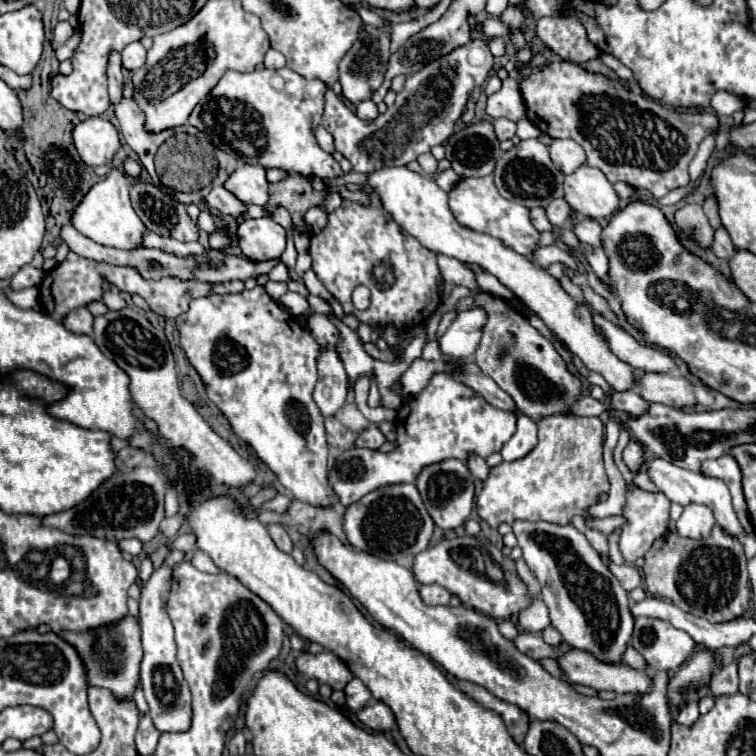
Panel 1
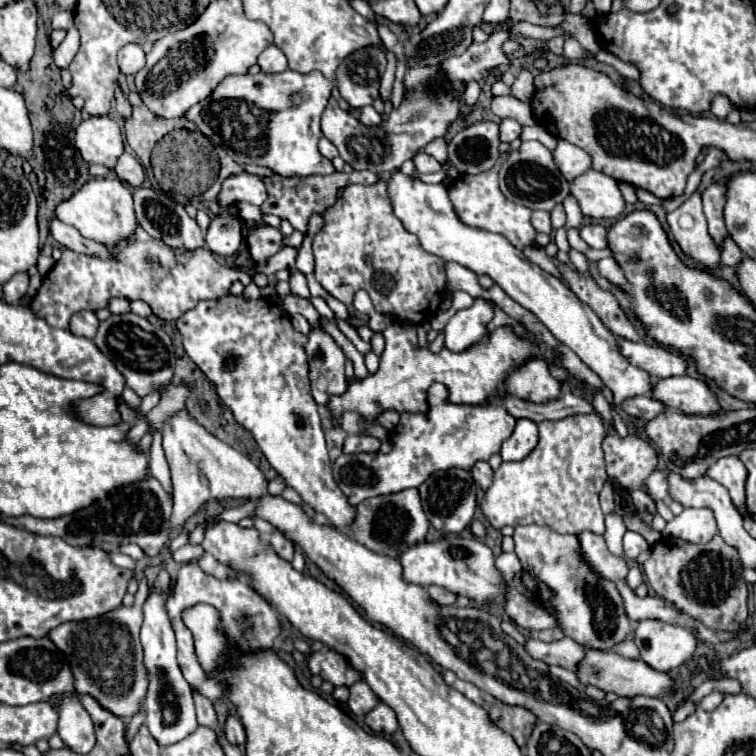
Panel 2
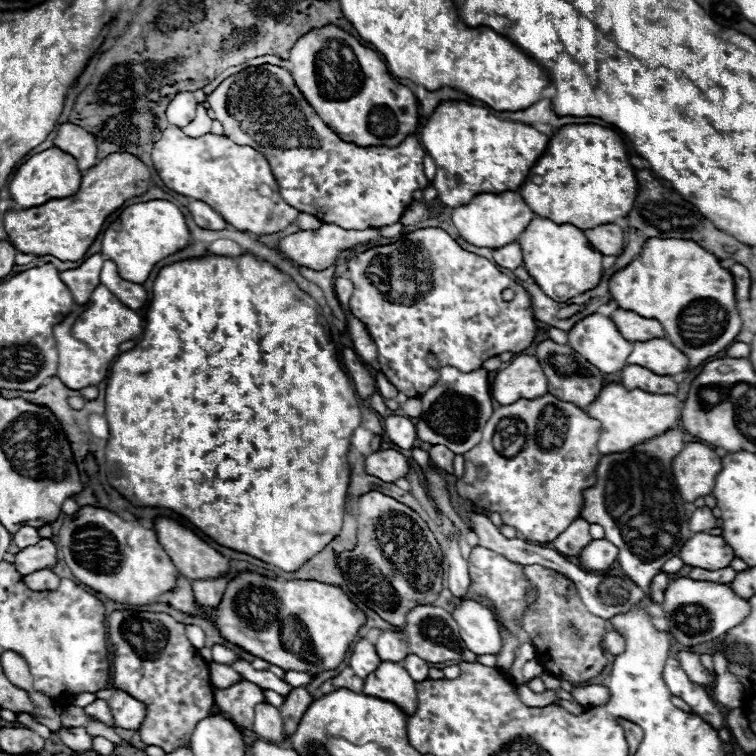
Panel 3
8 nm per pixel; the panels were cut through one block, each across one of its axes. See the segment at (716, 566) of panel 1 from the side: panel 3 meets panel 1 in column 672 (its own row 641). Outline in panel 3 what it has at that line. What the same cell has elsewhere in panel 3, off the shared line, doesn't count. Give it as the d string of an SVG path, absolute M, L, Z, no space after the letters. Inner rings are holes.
M538 564L524 566L524 576L530 580L538 596L536 602L526 608L522 624L530 636L530 642L538 650L538 660L544 670L554 674L558 680L568 680L572 684L584 684L600 676L608 666L608 658L602 648L608 622L586 610L574 582L568 576Z

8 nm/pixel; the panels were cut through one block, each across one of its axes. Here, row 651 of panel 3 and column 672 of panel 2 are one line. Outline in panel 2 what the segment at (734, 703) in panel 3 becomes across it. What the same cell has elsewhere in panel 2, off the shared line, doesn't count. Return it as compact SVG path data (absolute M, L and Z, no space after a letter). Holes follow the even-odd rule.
M688 700L686 704L682 704L682 706L674 712L672 720L674 720L674 722L682 722L682 720L686 720L690 714L694 714L694 710L696 710L696 704L694 704L692 700Z

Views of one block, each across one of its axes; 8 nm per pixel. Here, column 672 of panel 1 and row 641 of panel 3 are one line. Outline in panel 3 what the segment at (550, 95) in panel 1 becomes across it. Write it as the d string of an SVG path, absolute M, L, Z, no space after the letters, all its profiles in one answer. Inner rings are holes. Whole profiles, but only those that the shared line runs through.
M116 610L116 612L108 614L106 626L108 626L108 640L110 640L110 644L112 644L112 684L114 684L116 688L126 690L126 692L128 692L130 696L134 696L136 700L144 702L146 714L148 714L148 718L152 718L152 742L144 742L144 744L148 744L148 746L160 746L160 748L164 748L166 754L172 752L172 750L176 750L176 748L180 748L180 746L190 746L190 736L192 736L196 724L198 724L204 716L208 716L208 712L210 712L214 700L212 700L212 686L210 686L208 662L206 662L206 660L198 654L198 650L188 642L186 634L184 634L184 624L176 622L176 620L174 620L172 616L168 616L168 614L136 612L136 610Z

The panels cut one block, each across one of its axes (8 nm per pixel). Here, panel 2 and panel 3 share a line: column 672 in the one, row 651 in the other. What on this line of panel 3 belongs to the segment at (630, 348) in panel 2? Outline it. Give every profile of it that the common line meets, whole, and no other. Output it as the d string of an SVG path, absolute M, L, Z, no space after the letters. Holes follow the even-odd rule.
M360 640L352 646L352 656L350 656L350 668L356 672L356 676L360 676L362 680L366 680L372 672L376 672L376 668L380 666L380 658L376 654L374 644L370 644L368 640Z

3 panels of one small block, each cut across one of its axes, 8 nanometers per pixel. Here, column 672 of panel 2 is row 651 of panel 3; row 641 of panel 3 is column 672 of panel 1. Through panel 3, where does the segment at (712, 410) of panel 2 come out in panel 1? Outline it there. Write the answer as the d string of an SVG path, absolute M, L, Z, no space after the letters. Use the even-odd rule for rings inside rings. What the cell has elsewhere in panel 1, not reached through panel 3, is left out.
M644 372L638 374L636 380L638 380L636 390L646 402L660 402L674 408L696 404L696 398L692 394L692 384L682 376L674 378L668 374Z

